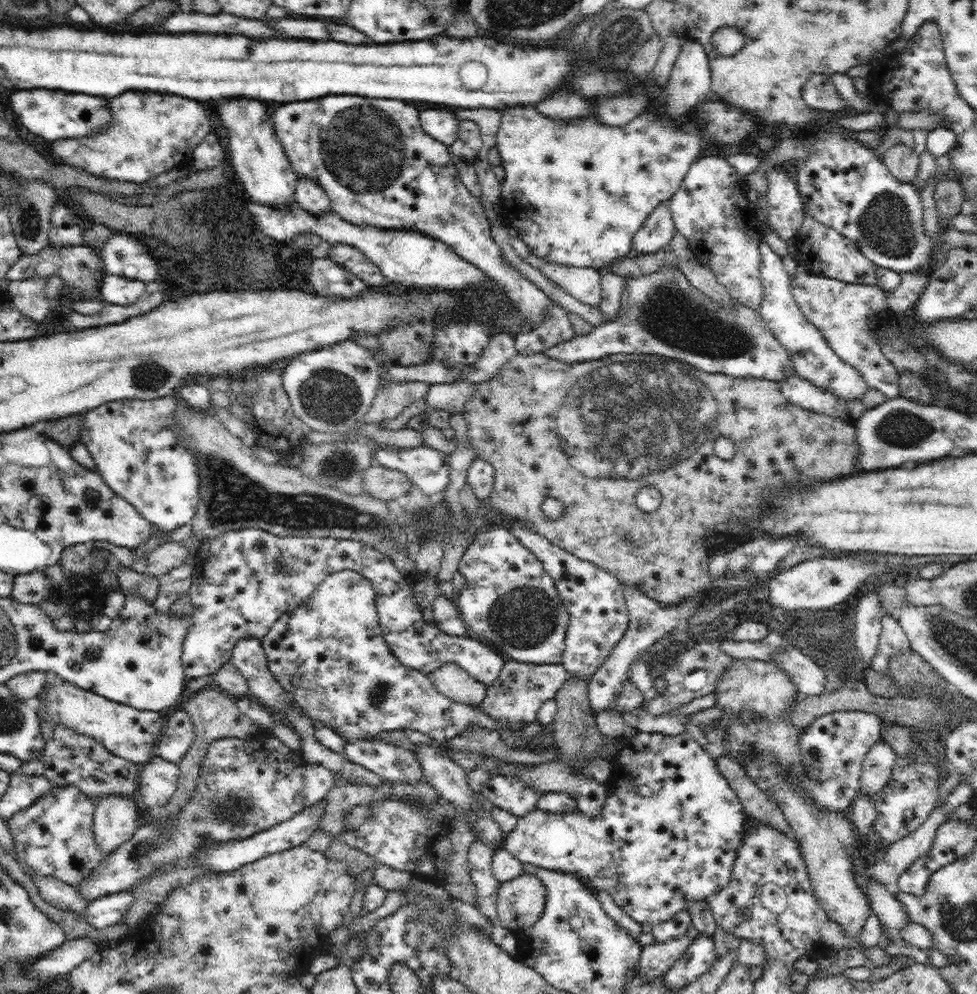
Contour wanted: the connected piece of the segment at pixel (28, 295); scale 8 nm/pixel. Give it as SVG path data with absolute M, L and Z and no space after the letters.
M11 282L7 293L11 296L14 307L22 315L41 323L50 312L50 298L44 291L46 282Z

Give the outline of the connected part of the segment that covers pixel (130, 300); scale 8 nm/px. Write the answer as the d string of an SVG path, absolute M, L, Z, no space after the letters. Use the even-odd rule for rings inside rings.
M105 275L101 280L101 299L106 303L130 306L144 294L145 286L141 280Z

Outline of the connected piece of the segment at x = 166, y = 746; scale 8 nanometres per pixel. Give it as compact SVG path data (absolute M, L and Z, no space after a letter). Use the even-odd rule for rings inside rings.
M180 710L168 718L165 727L166 731L160 738L155 755L179 763L196 738L193 721L185 710Z

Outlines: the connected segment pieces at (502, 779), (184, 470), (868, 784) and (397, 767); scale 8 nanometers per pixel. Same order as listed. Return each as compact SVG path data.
M491 775L479 791L493 805L516 817L525 816L537 808L540 794L526 787L524 781L510 775Z
M175 394L152 400L113 400L83 414L82 441L106 484L161 531L193 522L199 503L200 468L191 448L177 441Z
M879 741L862 762L859 794L874 797L890 780L892 768L897 760L893 749Z
M384 740L350 742L342 754L386 781L418 782L423 778L423 770L416 756L412 756L406 748Z

